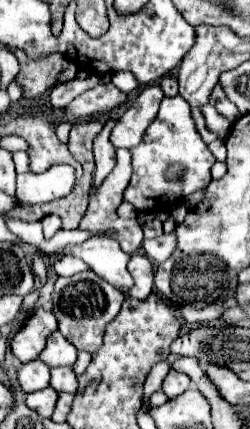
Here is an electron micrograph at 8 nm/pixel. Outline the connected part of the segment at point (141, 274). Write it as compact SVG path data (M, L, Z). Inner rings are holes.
M134 254L128 262L128 270L134 278L134 286L126 292L126 296L144 300L154 288L154 266L144 254Z

